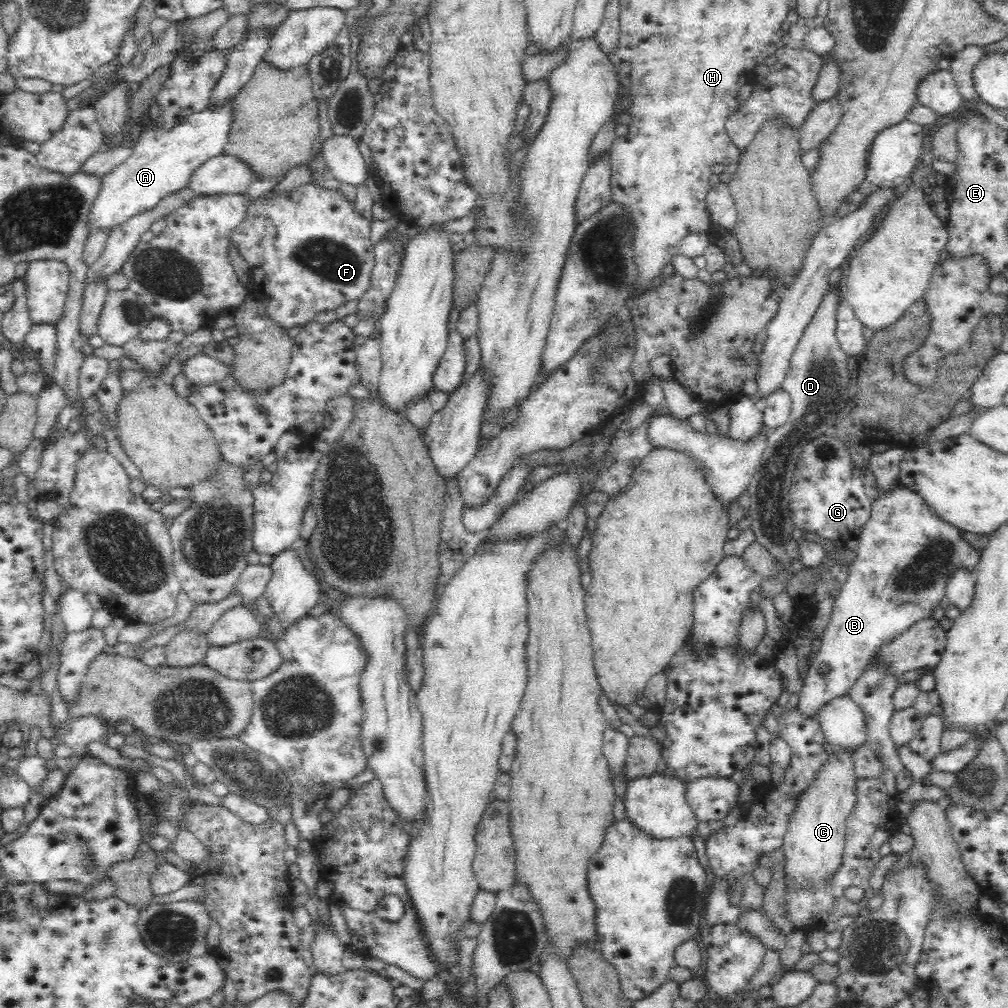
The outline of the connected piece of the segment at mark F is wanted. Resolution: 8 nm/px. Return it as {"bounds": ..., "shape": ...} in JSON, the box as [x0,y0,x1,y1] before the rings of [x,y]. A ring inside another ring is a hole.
{"bounds":[230,181,375,330],"shape":[[[312,181],[308,184],[302,184],[292,188],[292,190],[268,190],[265,194],[262,194],[258,200],[249,200],[249,204],[246,210],[245,218],[242,223],[232,232],[230,232],[230,245],[234,246],[238,250],[238,254],[246,260],[248,264],[248,274],[250,280],[252,280],[252,290],[256,292],[258,300],[264,305],[264,313],[270,317],[270,320],[274,321],[276,325],[281,329],[288,330],[288,328],[294,328],[294,326],[304,326],[309,322],[314,321],[314,316],[318,312],[324,312],[324,310],[335,310],[344,302],[350,300],[358,300],[370,286],[370,274],[375,265],[375,247],[370,240],[370,225],[368,222],[362,219],[353,208],[353,202],[349,201],[342,195],[339,190],[327,189],[325,187],[314,184]]]}

